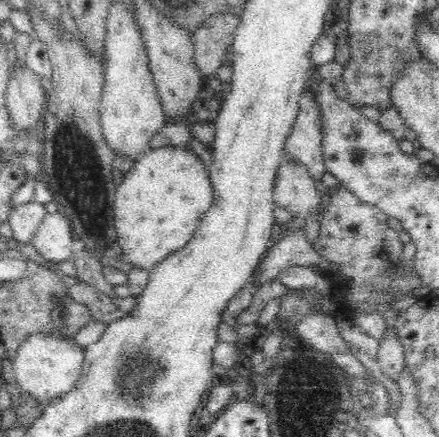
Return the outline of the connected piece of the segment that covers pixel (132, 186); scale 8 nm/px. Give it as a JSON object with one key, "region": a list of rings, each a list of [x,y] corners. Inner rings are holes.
{"region":[[[186,147],[150,149],[137,158],[122,182],[117,186],[113,200],[113,224],[124,262],[148,273],[172,252],[183,248],[194,237],[204,214],[211,208],[214,192],[207,165]]]}

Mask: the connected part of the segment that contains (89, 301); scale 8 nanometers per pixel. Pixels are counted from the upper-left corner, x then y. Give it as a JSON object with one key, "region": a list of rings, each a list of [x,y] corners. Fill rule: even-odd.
{"region":[[[80,282],[68,288],[68,294],[78,304],[83,304],[96,319],[102,323],[115,324],[124,317],[124,314],[118,310],[115,298],[103,294],[96,287]]]}

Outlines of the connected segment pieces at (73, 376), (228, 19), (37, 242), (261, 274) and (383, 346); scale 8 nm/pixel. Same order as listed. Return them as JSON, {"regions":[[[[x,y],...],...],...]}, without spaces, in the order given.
{"regions":[[[[36,333],[20,344],[16,356],[11,360],[15,382],[23,395],[30,395],[45,405],[68,394],[82,374],[85,349],[73,338],[61,338],[50,334]]],[[[216,14],[192,33],[194,63],[201,75],[216,75],[222,66],[231,64],[238,24],[240,17],[234,14]]],[[[58,212],[48,213],[34,234],[30,246],[51,265],[71,258],[73,239],[74,235],[68,220]]],[[[304,228],[290,230],[286,238],[271,243],[254,278],[254,288],[265,286],[292,266],[316,266],[319,270],[334,270],[334,265],[322,259],[306,238]]],[[[387,328],[386,331],[384,339],[380,342],[377,362],[380,366],[380,372],[396,384],[398,378],[402,376],[402,370],[404,370],[404,354],[398,334],[393,334]]]]}

